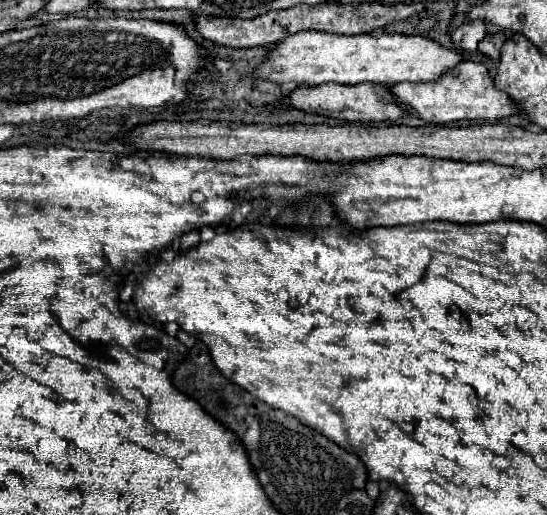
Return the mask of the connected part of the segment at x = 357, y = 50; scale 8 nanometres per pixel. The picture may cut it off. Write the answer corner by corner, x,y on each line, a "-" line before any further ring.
305,30
297,32
271,52
269,62
257,70
255,76
267,78
279,84
305,84
317,86
323,82
337,84
361,84
375,82
393,86
399,82
429,82
437,80
447,70
455,68
463,56
445,48
435,40
423,36
403,36
403,34
357,34
357,36
341,36
333,32

